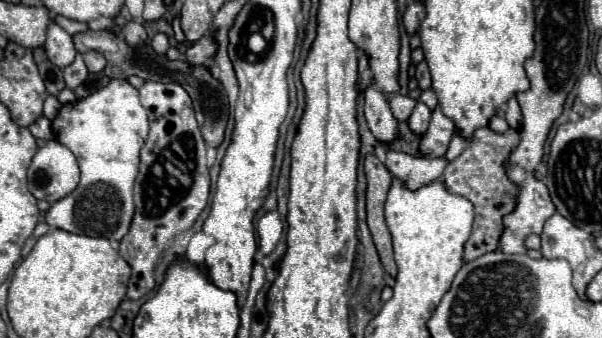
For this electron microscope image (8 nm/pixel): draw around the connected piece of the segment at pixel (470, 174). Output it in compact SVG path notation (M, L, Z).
M479 128L469 142L469 146L463 150L459 158L447 164L443 172L443 184L451 194L459 194L467 200L471 200L475 208L475 222L473 232L465 244L463 262L471 262L485 252L493 252L499 248L499 240L503 236L503 218L515 210L517 196L519 196L519 184L515 184L507 176L505 162L509 160L511 152L519 144L519 132L507 130L505 134L495 134L489 128Z

